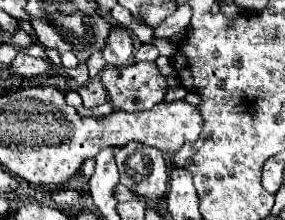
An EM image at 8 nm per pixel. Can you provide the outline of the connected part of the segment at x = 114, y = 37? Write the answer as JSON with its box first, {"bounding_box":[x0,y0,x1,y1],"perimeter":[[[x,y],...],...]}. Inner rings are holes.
{"bounding_box":[103,27,133,67],"perimeter":[[[113,27],[103,49],[103,59],[111,67],[123,67],[133,57],[133,41],[125,27]]]}

